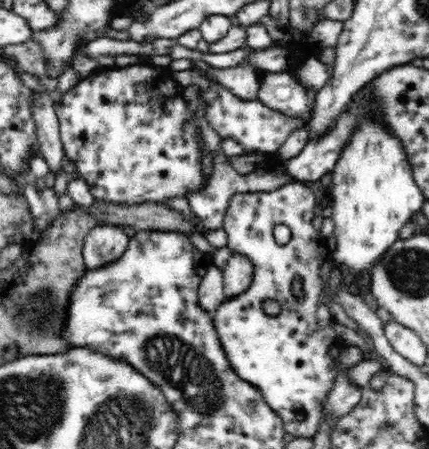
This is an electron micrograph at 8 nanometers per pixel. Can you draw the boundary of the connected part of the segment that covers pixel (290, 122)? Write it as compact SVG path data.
M216 82L201 92L205 101L205 117L211 128L221 136L221 139L231 137L243 145L245 153L260 153L262 155L274 156L279 146L299 127L306 125L303 118L299 116L288 116L287 114L268 108L258 99L247 100L237 97L226 87Z

